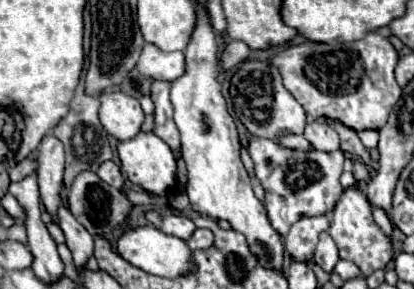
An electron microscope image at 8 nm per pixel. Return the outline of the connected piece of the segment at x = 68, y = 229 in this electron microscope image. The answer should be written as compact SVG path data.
M65 207L59 209L59 227L63 229L65 243L71 249L73 265L77 267L77 271L83 271L89 257L93 255L93 235Z

